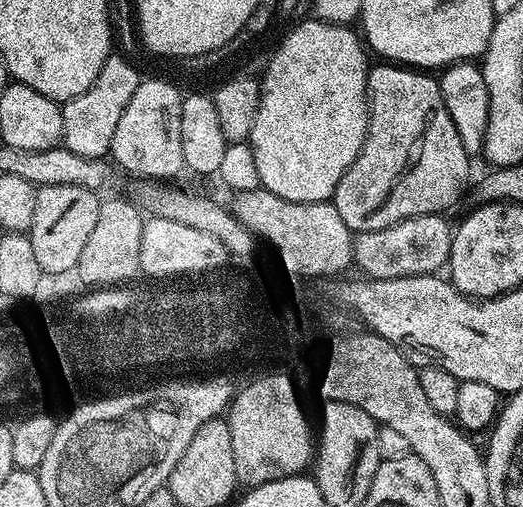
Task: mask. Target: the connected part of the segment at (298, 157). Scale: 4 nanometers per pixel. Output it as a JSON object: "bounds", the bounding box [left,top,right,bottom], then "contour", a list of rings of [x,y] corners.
{"bounds":[248,17,371,203],"contour":[[[316,17],[308,18],[303,20],[298,27],[291,28],[286,33],[285,40],[279,45],[277,43],[272,52],[265,79],[261,81],[263,102],[259,107],[259,113],[255,113],[255,125],[249,134],[248,144],[255,153],[255,169],[259,169],[259,181],[264,190],[275,193],[275,197],[283,197],[287,201],[323,203],[332,200],[333,191],[339,185],[343,173],[347,173],[347,169],[355,161],[355,157],[361,152],[361,147],[365,143],[365,134],[369,128],[369,68],[371,63],[370,60],[365,60],[367,47],[362,36],[352,26],[343,23],[325,23]]]}

